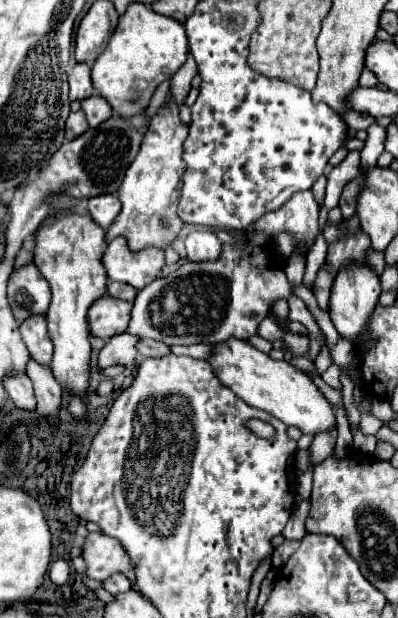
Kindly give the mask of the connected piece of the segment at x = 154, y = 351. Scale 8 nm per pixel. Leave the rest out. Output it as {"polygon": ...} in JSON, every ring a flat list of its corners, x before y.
{"polygon":[[143,339,137,347,139,355,143,357,165,357,165,355,171,355,171,347,161,343,161,341,149,341,149,339]]}

